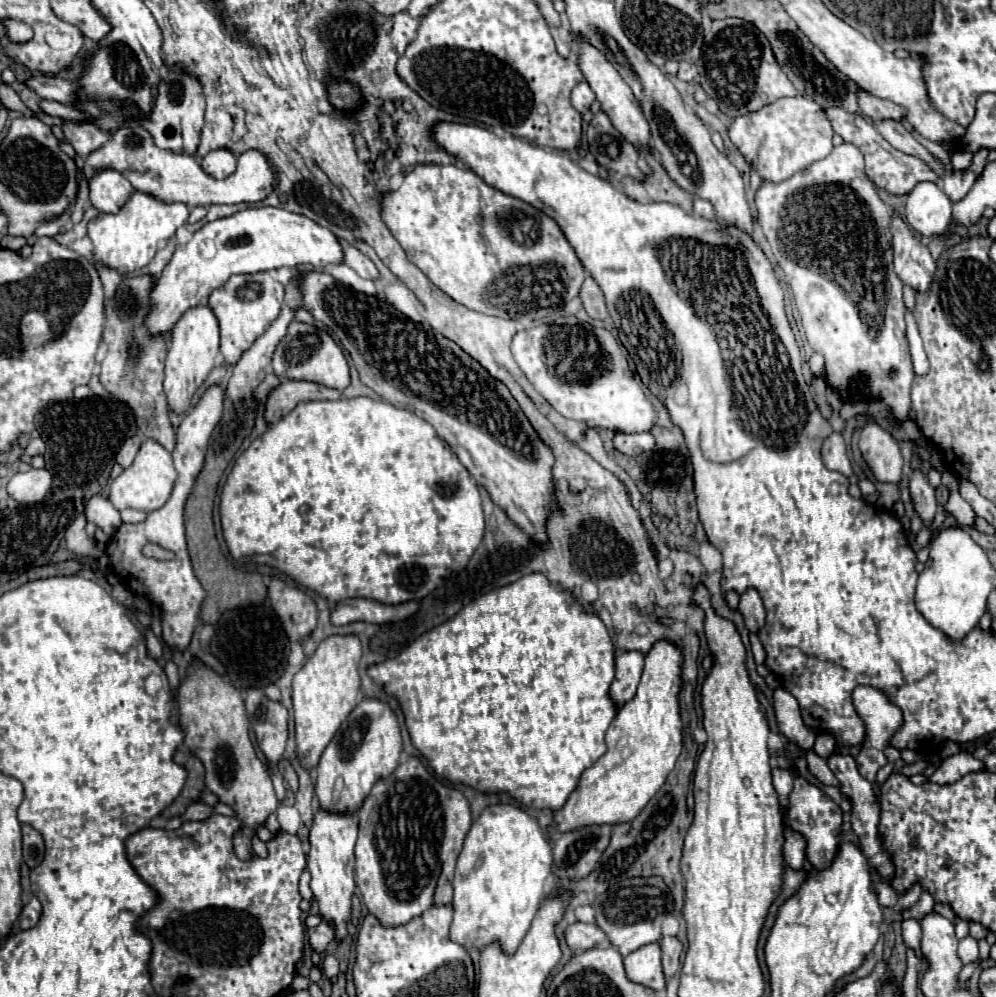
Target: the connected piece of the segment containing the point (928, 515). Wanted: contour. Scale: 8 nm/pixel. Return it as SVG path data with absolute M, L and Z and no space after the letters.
M915 470L909 478L909 490L911 490L911 500L915 506L915 512L923 520L925 526L933 524L933 518L937 514L937 500L935 500L935 490L929 486L927 478Z

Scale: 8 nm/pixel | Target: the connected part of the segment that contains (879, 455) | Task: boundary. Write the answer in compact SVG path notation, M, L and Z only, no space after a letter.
M875 422L865 424L859 438L859 450L879 482L893 482L893 484L899 482L903 456L899 444L893 440L889 432L885 432Z

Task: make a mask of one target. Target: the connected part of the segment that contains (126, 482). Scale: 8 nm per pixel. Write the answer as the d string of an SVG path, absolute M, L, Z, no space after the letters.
M145 440L141 444L141 450L139 450L135 462L129 468L125 468L121 472L121 476L111 480L107 498L117 510L135 508L135 510L143 510L143 512L153 512L153 510L161 508L167 502L167 498L171 496L175 476L177 476L177 472L173 468L171 454L161 444L155 444L155 440Z

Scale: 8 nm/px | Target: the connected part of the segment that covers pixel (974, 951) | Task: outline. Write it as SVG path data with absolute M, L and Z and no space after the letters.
M967 936L963 940L959 940L959 950L957 950L957 956L963 964L969 964L973 960L979 958L979 948L977 948L977 940Z

